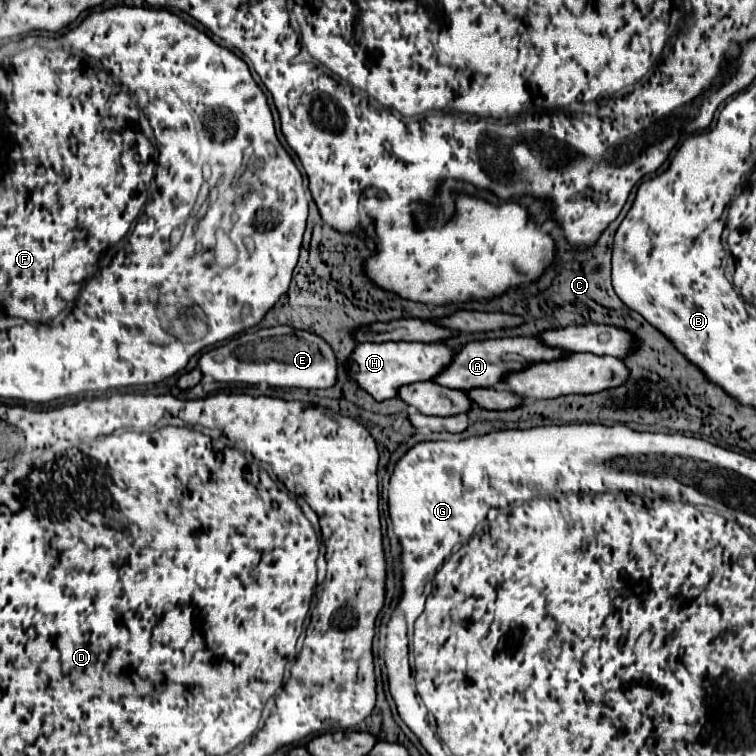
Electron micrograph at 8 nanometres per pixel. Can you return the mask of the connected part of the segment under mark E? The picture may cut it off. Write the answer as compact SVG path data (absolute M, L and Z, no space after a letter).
M287 325L243 333L203 353L197 361L203 377L213 377L219 383L267 383L271 387L303 387L327 389L335 383L337 361L331 347L317 335L297 331Z

